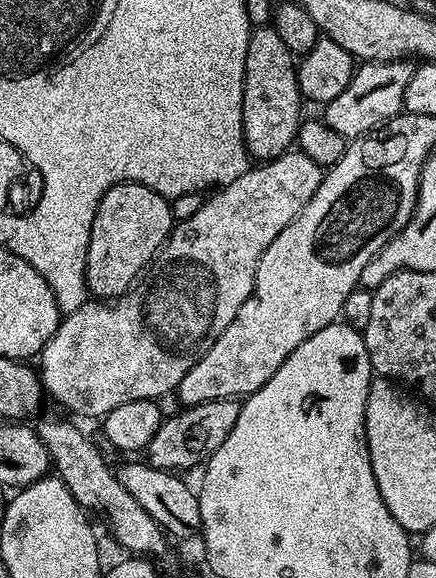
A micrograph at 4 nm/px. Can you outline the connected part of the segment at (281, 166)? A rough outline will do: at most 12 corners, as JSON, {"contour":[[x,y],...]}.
{"contour":[[289,149],[179,220],[38,374],[73,416],[160,401],[325,168]]}

